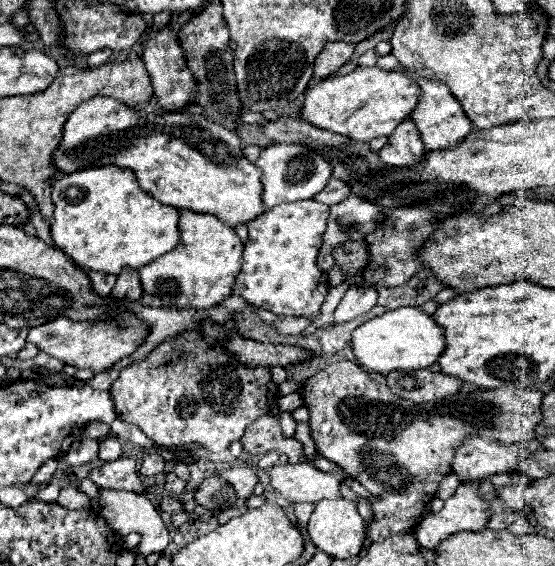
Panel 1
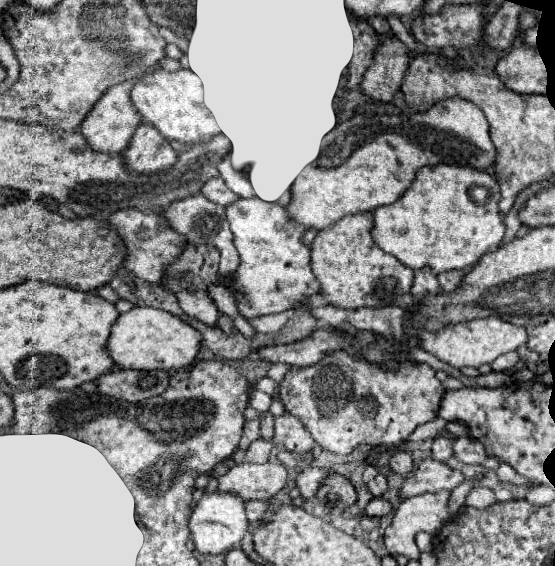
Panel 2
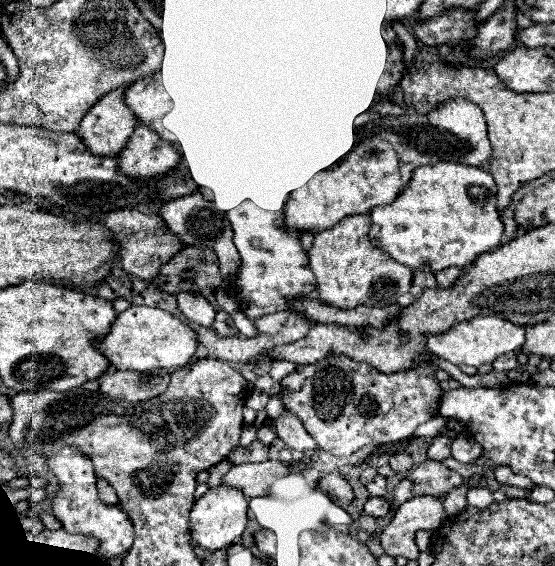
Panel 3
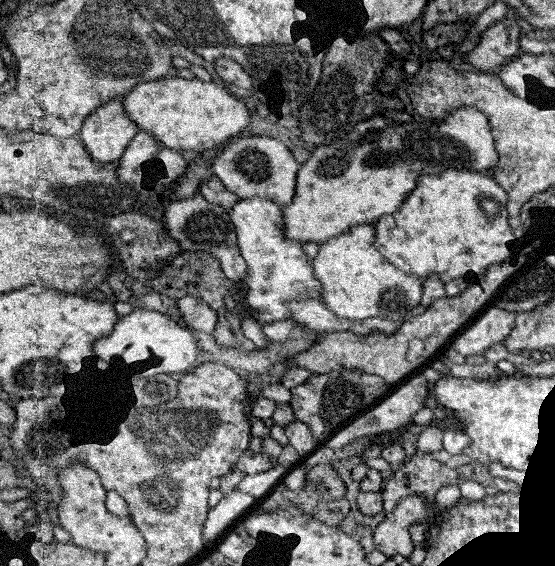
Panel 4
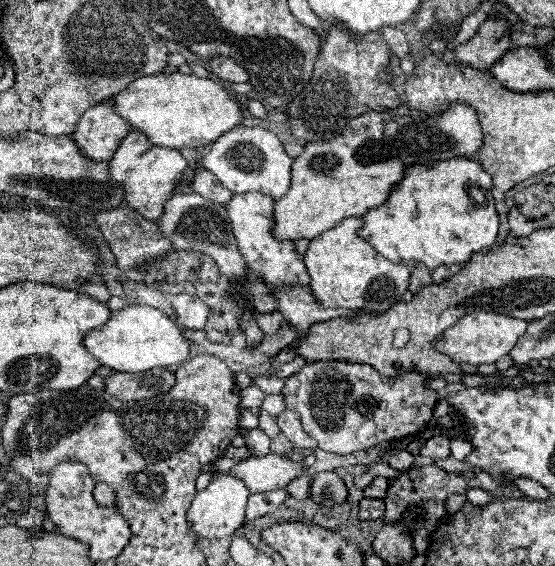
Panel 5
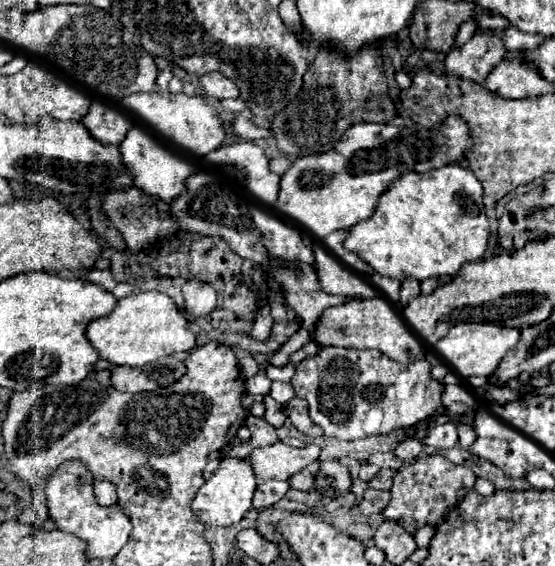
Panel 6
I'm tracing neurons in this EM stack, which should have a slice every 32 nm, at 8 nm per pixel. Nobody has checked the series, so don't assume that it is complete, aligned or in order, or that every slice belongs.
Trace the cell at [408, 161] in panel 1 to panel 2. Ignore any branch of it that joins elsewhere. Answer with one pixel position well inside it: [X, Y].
[148, 154]

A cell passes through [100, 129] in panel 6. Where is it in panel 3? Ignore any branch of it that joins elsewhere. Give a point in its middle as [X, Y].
[105, 129]

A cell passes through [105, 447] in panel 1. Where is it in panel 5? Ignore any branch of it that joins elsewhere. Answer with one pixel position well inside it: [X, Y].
[437, 448]

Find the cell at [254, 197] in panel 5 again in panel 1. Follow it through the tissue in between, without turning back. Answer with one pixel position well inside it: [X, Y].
[279, 275]

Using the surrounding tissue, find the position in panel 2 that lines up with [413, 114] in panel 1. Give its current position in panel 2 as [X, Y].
[141, 114]

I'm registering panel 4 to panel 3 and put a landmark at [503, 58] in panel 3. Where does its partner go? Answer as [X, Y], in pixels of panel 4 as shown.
[509, 64]

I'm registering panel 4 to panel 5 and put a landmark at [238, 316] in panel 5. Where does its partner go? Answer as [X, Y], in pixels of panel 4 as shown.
[244, 322]

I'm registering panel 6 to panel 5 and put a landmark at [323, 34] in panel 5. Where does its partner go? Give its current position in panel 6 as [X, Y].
[315, 45]

